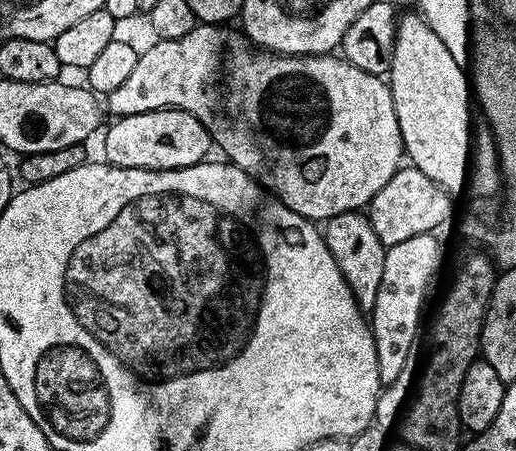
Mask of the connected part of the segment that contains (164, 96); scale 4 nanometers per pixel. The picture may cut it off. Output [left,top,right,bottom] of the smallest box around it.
[107,23,405,221]

